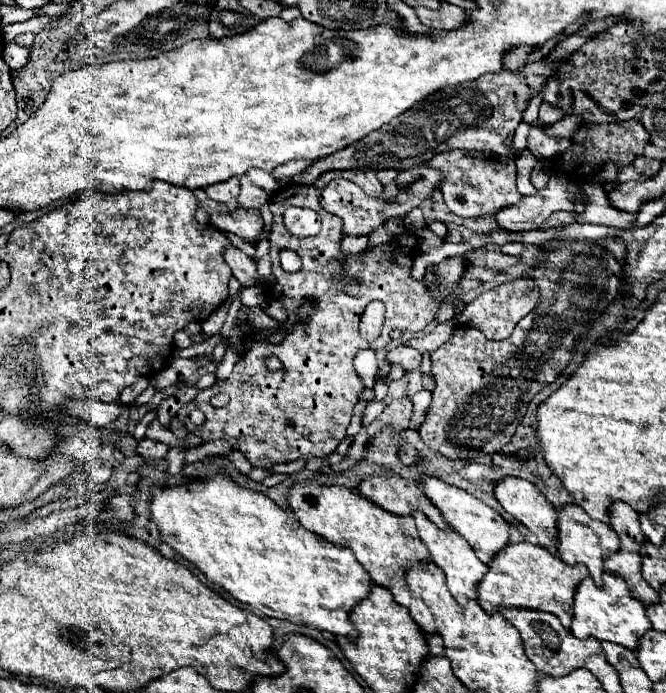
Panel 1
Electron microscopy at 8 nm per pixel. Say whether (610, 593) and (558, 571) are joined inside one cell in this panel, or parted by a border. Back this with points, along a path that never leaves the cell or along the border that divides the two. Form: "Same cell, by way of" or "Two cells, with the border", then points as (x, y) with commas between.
Two cells, with the border (570, 630), (574, 614), (575, 592), (578, 590), (579, 584), (585, 578), (590, 577)

